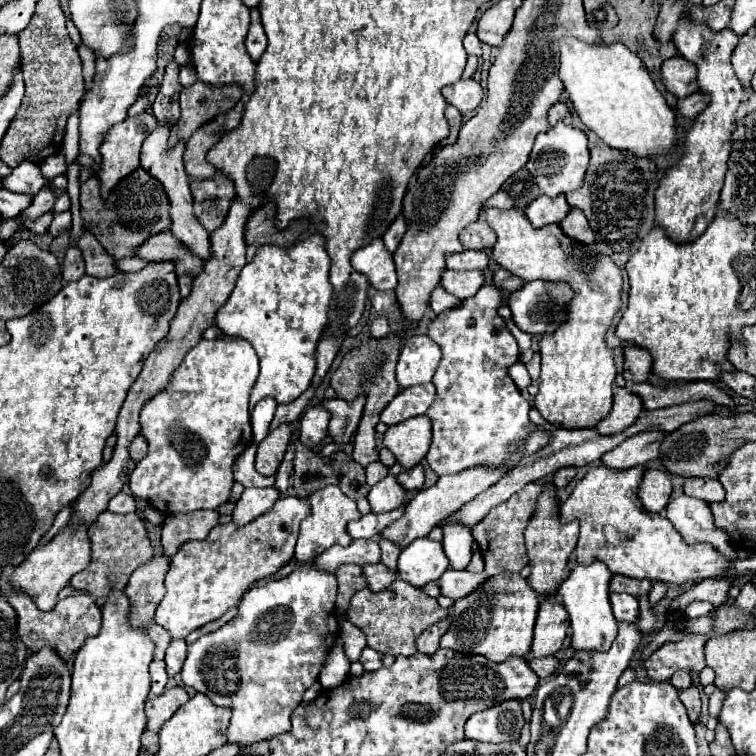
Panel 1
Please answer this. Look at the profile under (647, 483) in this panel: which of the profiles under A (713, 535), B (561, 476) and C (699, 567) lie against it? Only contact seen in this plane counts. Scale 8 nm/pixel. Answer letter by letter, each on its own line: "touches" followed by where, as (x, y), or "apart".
A: touches (666, 504)
B: apart
C: touches (640, 500)

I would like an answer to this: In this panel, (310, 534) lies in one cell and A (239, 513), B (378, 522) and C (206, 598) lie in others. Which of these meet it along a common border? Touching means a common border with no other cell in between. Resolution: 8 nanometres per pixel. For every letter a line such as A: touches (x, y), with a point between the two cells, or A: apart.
A: apart
B: touches (347, 525)
C: touches (300, 524)

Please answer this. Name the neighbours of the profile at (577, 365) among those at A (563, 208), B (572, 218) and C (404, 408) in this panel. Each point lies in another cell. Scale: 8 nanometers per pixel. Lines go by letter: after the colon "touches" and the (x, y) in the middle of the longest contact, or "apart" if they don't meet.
A: touches (533, 225)
B: touches (570, 237)
C: apart

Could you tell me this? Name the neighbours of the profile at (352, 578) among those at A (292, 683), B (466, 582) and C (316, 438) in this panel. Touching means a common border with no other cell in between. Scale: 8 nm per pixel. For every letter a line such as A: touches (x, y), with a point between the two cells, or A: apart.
A: touches (336, 592)
B: apart
C: apart

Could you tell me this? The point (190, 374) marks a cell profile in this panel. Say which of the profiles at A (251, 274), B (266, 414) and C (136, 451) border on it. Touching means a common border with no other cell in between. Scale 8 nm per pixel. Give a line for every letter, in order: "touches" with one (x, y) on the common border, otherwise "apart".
A: touches (259, 367)
B: touches (251, 427)
C: touches (147, 447)

